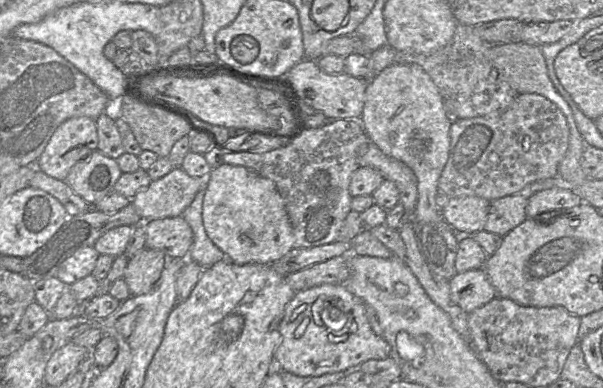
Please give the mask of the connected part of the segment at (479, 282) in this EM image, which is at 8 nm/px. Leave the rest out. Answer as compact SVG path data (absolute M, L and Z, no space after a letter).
M483 268L457 273L449 280L449 284L452 301L466 313L496 297L496 291Z

